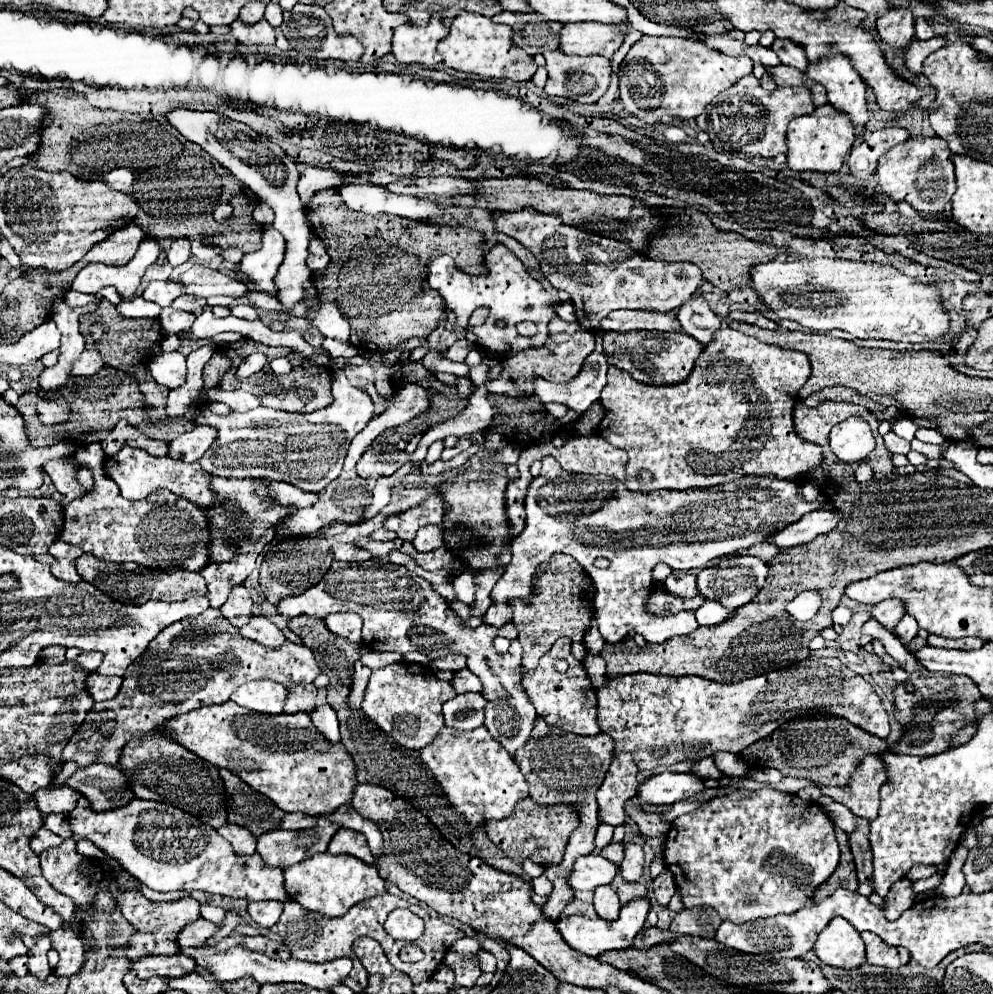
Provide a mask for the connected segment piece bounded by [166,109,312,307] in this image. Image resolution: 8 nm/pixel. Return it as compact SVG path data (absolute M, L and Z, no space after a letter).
M172 109L166 113L170 125L174 125L188 141L200 145L206 153L210 153L220 165L224 165L238 181L242 181L252 193L256 193L272 211L274 211L274 229L278 229L286 239L284 261L276 273L276 297L284 307L294 307L302 301L304 283L312 279L312 271L306 265L308 243L312 239L310 221L304 215L304 207L300 203L296 181L300 173L296 163L282 151L282 147L270 137L258 135L248 125L238 123L226 115L216 111L188 111L188 109Z

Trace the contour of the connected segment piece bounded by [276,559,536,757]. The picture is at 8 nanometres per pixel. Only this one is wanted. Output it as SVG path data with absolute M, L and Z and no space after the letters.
M374 559L364 561L364 563L334 561L330 569L336 569L336 571L328 571L321 581L310 587L308 591L304 591L302 595L280 599L278 605L276 605L278 613L282 613L282 615L308 613L310 616L325 619L329 614L336 613L336 611L354 611L354 613L362 615L362 619L364 619L362 641L372 643L372 651L398 651L398 653L408 653L408 651L428 653L428 651L436 651L436 657L430 657L430 659L438 659L438 657L444 657L448 653L460 653L460 655L468 657L468 669L482 679L482 683L484 683L482 693L490 701L490 705L486 709L486 723L484 723L486 729L492 733L494 739L498 739L502 743L502 747L510 753L510 757L514 757L514 753L520 747L524 747L524 743L528 743L532 727L534 727L534 721L536 721L536 711L534 711L532 703L524 697L524 693L520 691L518 667L520 667L520 659L522 659L522 647L520 647L518 639L511 640L509 651L506 652L506 655L498 655L494 651L494 647L492 647L492 639L498 635L498 629L494 625L482 623L476 629L464 625L462 619L450 609L446 599L440 597L430 587L430 583L426 583L426 579L418 577L416 573L412 573L412 571L400 567L400 565L380 563L380 561L374 561Z

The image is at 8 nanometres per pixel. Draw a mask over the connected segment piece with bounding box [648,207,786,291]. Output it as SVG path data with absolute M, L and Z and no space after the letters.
M664 209L660 213L668 215L668 229L662 235L656 235L648 247L648 257L656 261L690 261L702 269L702 275L712 285L722 291L732 291L750 285L750 269L758 263L774 261L784 247L776 247L770 243L758 243L746 239L734 231L720 231L712 225L706 213L694 209Z

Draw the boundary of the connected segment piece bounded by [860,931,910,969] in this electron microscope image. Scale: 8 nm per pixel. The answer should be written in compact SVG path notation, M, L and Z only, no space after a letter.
M862 931L860 937L866 943L866 959L870 965L882 965L888 969L896 969L910 961L910 955L904 947L892 947L870 931Z

